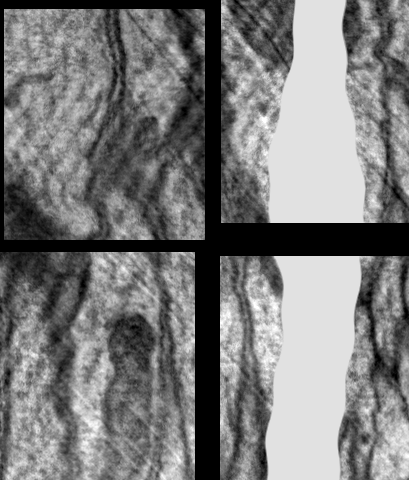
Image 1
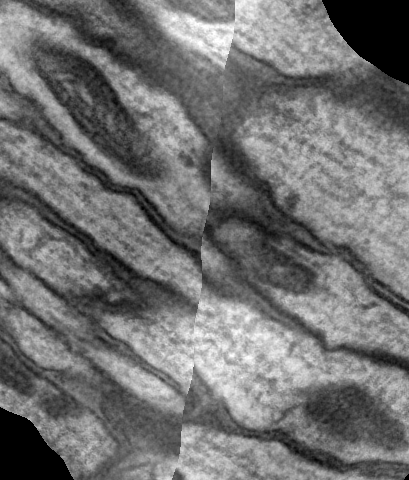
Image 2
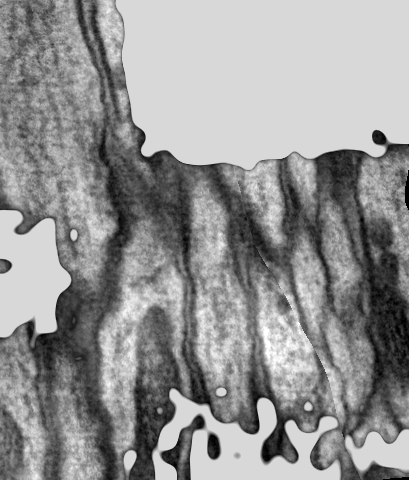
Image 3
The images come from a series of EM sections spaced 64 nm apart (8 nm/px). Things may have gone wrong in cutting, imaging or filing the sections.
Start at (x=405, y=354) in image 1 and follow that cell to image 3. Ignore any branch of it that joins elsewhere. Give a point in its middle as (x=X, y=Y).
(x=353, y=352)

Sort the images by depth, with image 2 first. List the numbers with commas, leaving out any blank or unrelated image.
2, 3, 1

